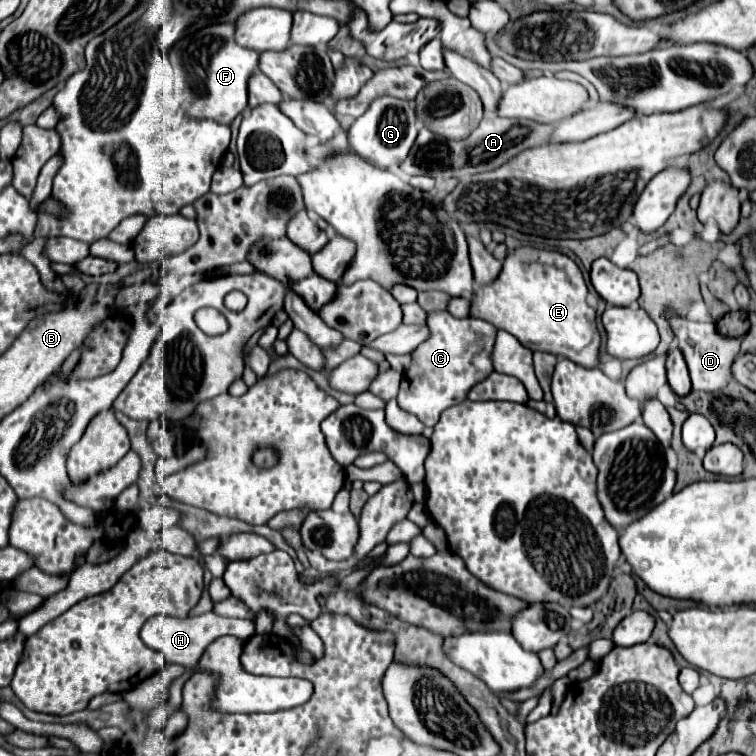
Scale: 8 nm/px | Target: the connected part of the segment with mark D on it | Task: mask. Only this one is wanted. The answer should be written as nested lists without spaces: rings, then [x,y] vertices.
[[[668,314],[668,322],[676,336],[676,344],[684,354],[692,380],[692,390],[702,390],[702,392],[722,390],[732,376],[732,362],[736,362],[740,354],[740,342],[734,338],[720,336],[716,332],[714,322],[692,322],[688,318],[676,318],[676,314]]]

